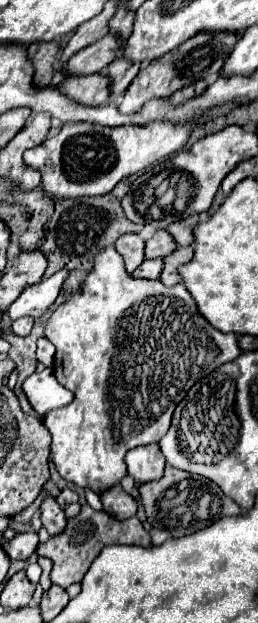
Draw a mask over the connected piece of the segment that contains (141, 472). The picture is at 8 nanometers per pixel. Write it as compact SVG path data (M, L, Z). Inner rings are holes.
M159 444L133 448L125 456L125 464L127 464L127 472L135 478L137 484L161 480L165 468L165 460L159 450Z

